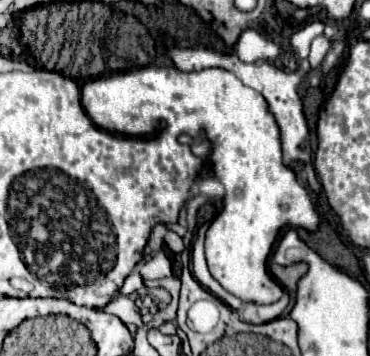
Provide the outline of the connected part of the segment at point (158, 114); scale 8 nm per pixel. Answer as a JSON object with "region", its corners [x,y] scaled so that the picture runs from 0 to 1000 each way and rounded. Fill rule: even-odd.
{"region":[[[395,185],[335,208],[254,219],[222,236],[216,253],[222,253],[222,298],[265,360],[362,388],[411,382],[432,360],[432,343],[449,337],[449,309],[519,298],[519,315],[535,315],[535,399],[546,393],[546,376],[562,399],[573,399],[573,427],[546,449],[568,461],[578,500],[605,522],[605,579],[589,596],[589,607],[568,624],[551,674],[562,758],[611,820],[632,826],[654,848],[686,848],[686,854],[751,848],[768,826],[768,809],[730,775],[719,747],[735,691],[757,646],[773,635],[854,652],[865,635],[865,607],[849,584],[832,534],[805,511],[800,483],[762,461],[757,365],[746,354],[741,326],[724,309],[719,281],[692,253],[659,242],[627,202],[589,191],[568,191],[546,202],[492,202],[465,185]]]}

